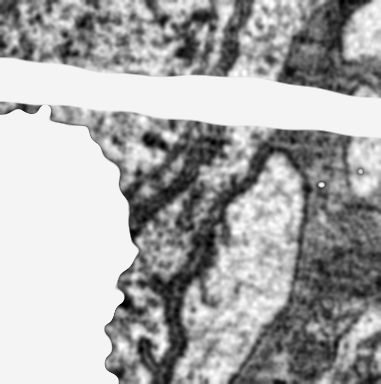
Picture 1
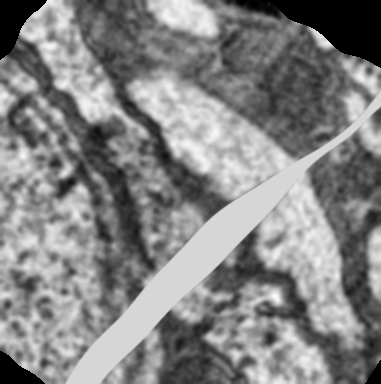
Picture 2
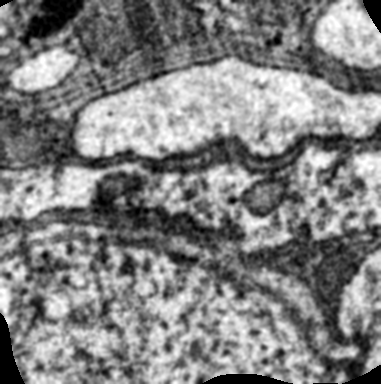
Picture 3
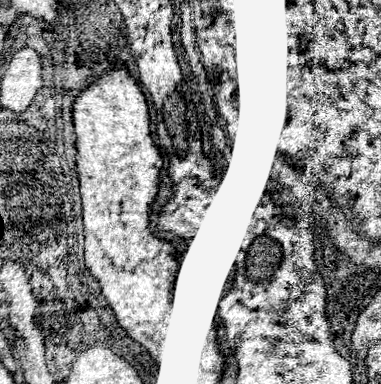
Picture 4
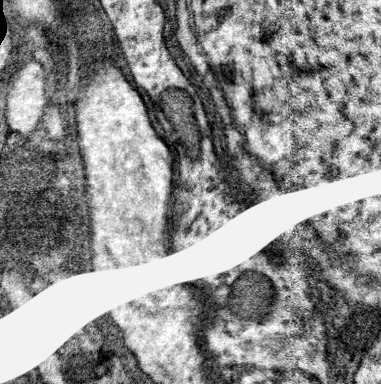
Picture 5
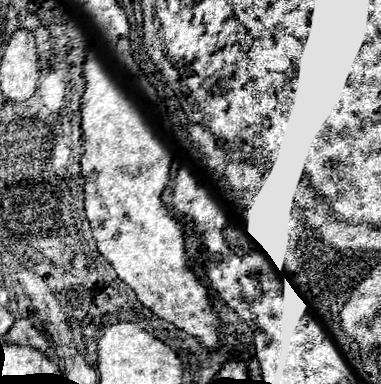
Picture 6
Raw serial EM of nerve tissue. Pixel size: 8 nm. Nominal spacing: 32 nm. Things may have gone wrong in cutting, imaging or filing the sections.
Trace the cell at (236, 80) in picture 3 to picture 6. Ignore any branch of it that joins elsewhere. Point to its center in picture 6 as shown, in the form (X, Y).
(137, 133)

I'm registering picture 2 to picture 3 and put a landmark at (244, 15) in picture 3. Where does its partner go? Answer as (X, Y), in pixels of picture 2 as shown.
(348, 154)

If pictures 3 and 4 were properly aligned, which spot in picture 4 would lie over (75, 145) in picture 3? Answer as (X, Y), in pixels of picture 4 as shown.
(122, 83)

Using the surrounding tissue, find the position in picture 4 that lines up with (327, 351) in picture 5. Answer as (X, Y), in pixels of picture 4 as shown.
(324, 311)

